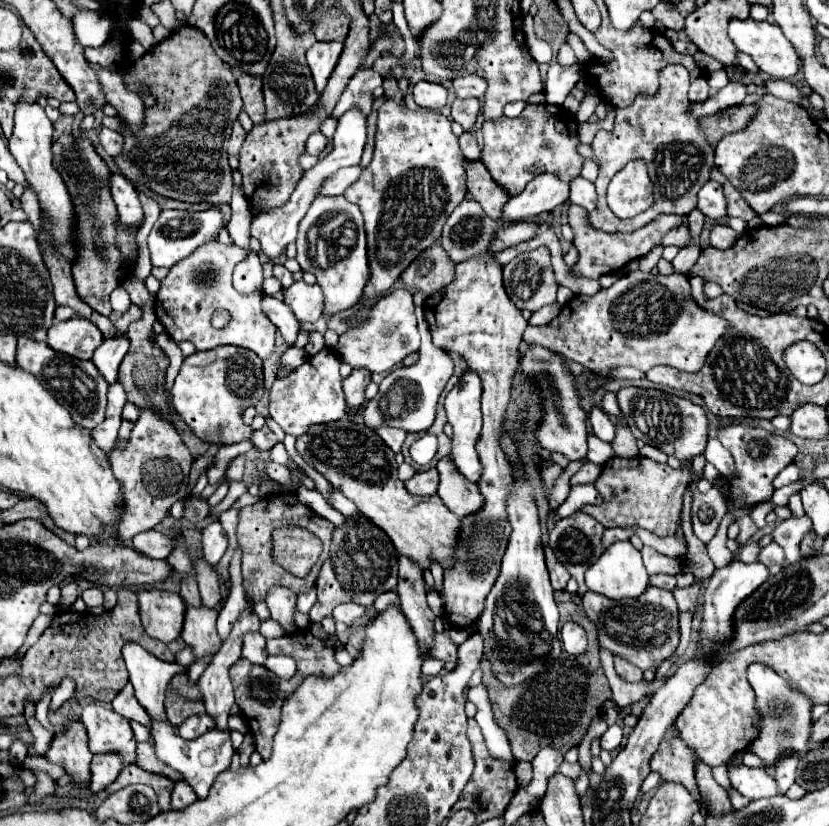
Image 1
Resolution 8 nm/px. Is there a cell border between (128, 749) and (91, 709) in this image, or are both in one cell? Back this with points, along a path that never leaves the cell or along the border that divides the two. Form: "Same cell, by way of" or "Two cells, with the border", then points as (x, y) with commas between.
Same cell, by way of (116, 741), (96, 735)

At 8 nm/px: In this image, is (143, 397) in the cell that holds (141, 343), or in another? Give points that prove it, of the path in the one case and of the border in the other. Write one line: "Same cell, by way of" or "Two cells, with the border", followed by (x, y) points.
Same cell, by way of (140, 370)

